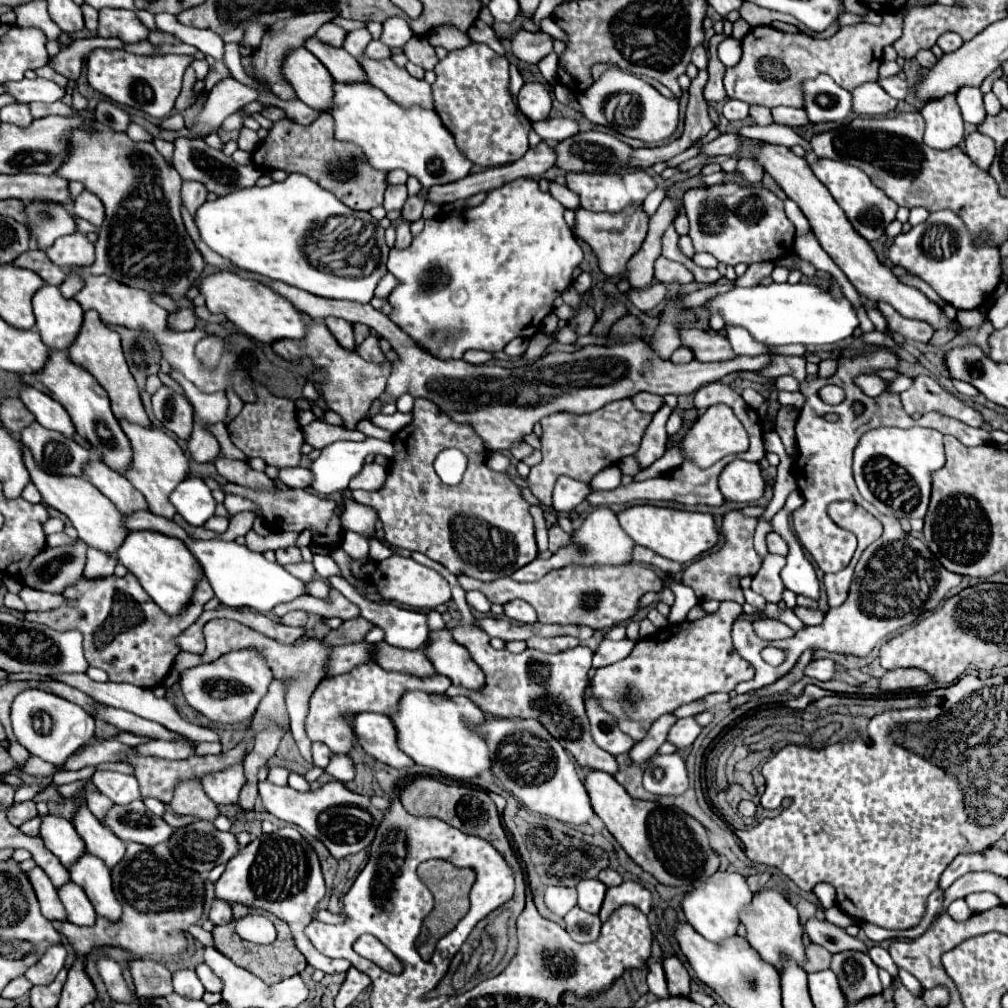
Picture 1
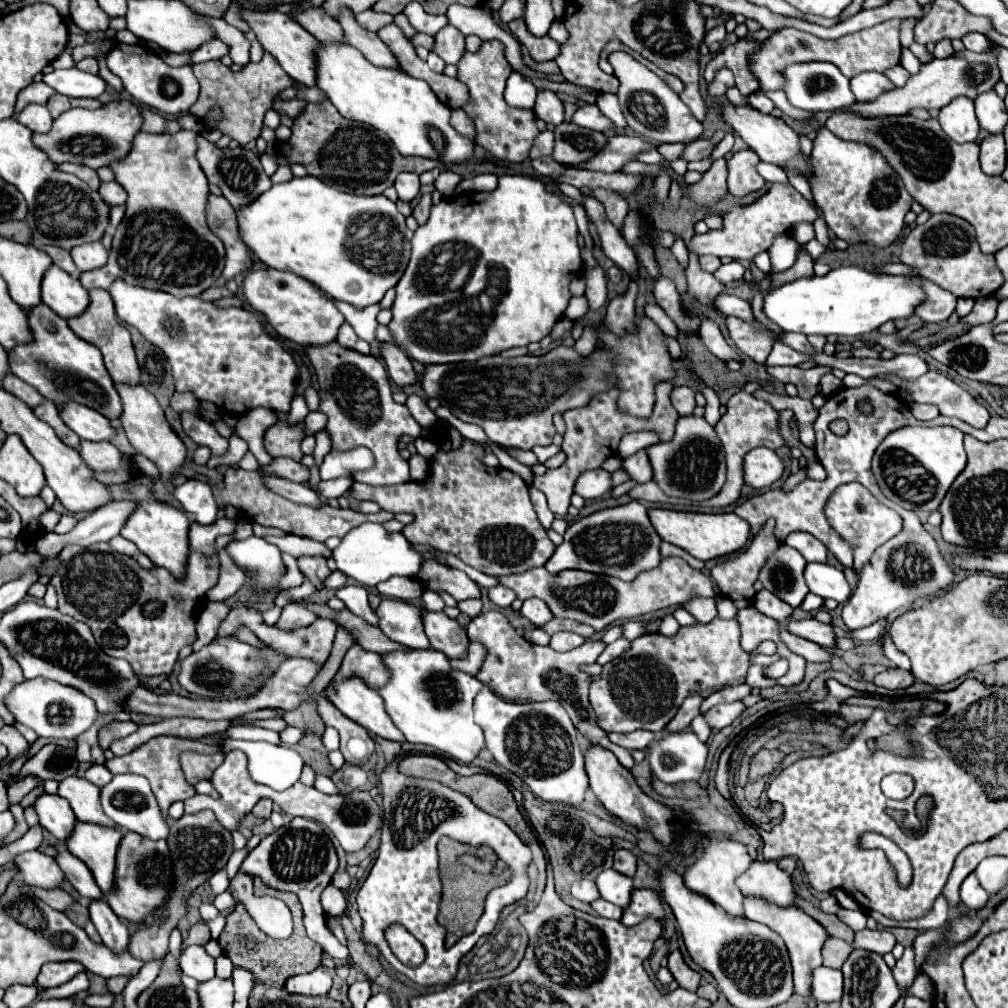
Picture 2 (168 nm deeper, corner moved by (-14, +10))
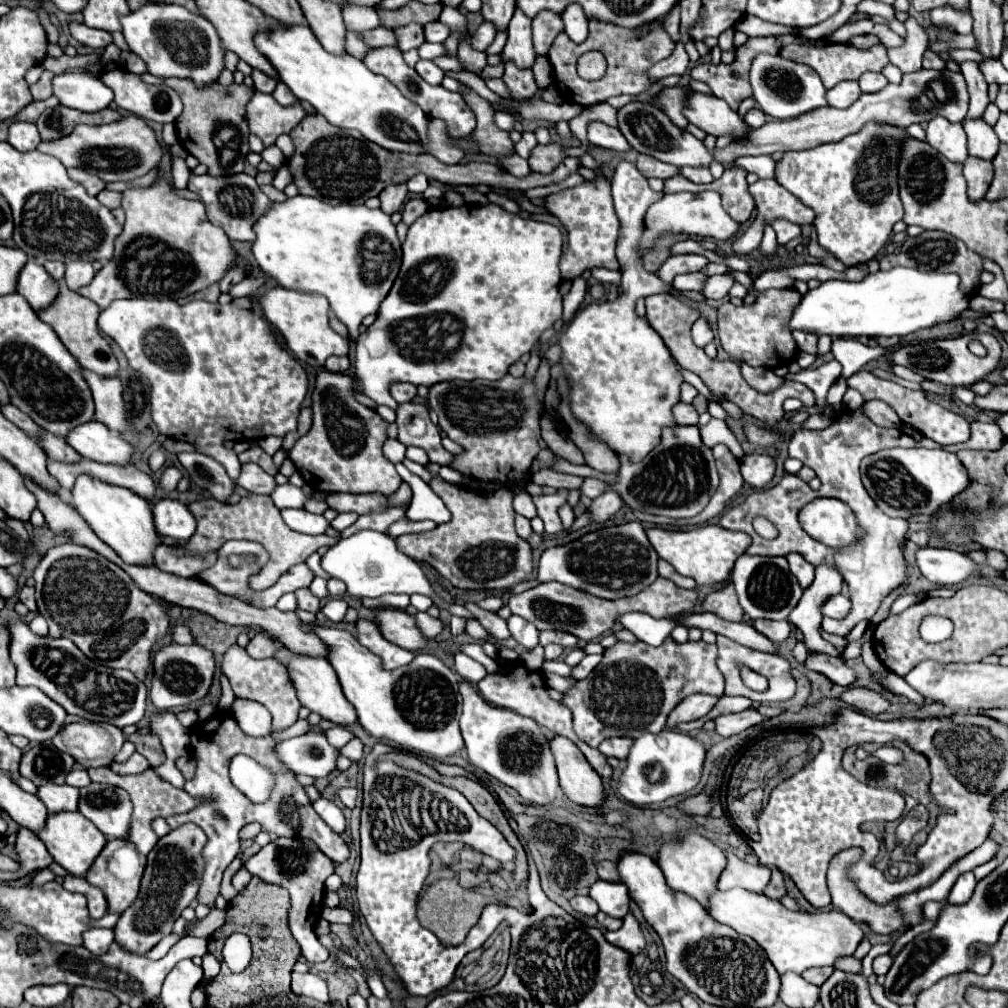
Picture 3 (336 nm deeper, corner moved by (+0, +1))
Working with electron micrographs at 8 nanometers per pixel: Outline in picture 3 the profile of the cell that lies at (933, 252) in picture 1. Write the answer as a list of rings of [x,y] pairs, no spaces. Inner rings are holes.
[[[923,231],[919,237],[907,237],[907,241],[901,245],[901,251],[897,255],[885,255],[881,261],[881,269],[889,271],[897,265],[903,267],[917,267],[921,271],[939,271],[939,273],[959,273],[963,289],[969,295],[975,295],[979,289],[979,273],[983,269],[981,255],[973,253],[971,249],[965,247],[963,241],[955,239],[949,233],[943,231]]]

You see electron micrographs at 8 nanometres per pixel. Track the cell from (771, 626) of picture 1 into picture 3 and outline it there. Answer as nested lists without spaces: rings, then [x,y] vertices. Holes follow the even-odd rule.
[[[813,653],[807,657],[807,667],[811,671],[825,675],[831,683],[841,685],[841,687],[849,687],[851,683],[857,681],[855,671],[851,667],[847,667],[845,661],[841,661],[839,657],[827,657],[823,653]]]

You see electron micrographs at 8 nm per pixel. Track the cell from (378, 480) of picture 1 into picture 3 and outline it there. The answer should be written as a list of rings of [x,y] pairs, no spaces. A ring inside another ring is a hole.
[[[321,371],[315,381],[313,391],[313,427],[301,437],[289,453],[289,459],[295,463],[301,477],[313,487],[313,491],[321,493],[381,493],[391,495],[399,489],[403,479],[395,471],[395,465],[389,463],[381,451],[387,441],[387,421],[381,419],[373,409],[359,405],[353,397],[355,379],[343,373]]]

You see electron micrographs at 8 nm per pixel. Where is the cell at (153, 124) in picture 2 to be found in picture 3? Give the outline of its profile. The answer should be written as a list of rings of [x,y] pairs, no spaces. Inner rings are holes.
[[[179,157],[171,159],[171,167],[173,167],[173,185],[175,185],[175,189],[185,189],[187,181],[189,181],[189,175],[191,175],[189,167]]]

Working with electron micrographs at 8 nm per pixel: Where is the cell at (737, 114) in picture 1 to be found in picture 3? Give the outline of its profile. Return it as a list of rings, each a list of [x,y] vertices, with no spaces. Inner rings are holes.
[[[751,109],[745,115],[745,123],[749,127],[761,127],[761,125],[765,125],[765,113],[761,113],[761,109]]]

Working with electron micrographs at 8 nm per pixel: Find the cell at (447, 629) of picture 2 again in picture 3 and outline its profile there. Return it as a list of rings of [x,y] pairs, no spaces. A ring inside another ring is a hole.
[[[377,609],[377,615],[373,619],[381,633],[387,637],[387,641],[409,649],[409,651],[419,651],[427,645],[427,639],[419,633],[413,615],[407,615],[401,609]]]

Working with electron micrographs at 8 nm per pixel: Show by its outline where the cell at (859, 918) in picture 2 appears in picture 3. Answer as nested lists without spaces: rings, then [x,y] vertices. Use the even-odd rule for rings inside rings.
[[[717,889],[711,893],[709,915],[735,929],[739,935],[755,939],[779,973],[805,971],[809,967],[835,967],[835,961],[839,957],[853,955],[863,939],[861,927],[841,911],[789,911],[779,901],[745,889]]]

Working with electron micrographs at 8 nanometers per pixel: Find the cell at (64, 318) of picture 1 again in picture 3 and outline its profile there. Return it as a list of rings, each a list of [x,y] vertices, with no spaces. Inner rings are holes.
[[[29,259],[19,273],[17,293],[23,295],[35,311],[39,311],[55,301],[59,293],[59,283],[41,265]]]

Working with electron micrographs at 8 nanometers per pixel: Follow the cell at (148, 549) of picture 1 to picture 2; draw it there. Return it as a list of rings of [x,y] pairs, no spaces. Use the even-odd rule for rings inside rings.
[[[141,482],[131,484],[131,490],[135,492],[135,500],[139,502],[139,506],[125,522],[121,536],[131,540],[155,566],[163,566],[175,578],[183,578],[185,568],[187,568],[187,558],[189,558],[189,518],[187,514],[181,510],[175,510],[173,506],[157,502],[151,490]]]

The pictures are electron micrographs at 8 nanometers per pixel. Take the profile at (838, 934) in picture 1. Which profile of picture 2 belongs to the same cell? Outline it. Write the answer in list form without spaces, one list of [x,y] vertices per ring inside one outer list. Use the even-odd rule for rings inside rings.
[[[865,928],[863,932],[855,932],[853,946],[863,948],[863,950],[873,950],[873,952],[879,952],[883,956],[883,954],[893,950],[895,936],[889,930],[869,930],[869,928]]]

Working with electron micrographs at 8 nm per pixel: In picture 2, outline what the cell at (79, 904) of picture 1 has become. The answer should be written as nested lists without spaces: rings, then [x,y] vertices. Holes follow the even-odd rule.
[[[93,900],[89,904],[89,916],[95,924],[103,944],[113,948],[113,952],[125,952],[129,944],[129,930],[127,926],[115,916],[111,906],[105,900]]]

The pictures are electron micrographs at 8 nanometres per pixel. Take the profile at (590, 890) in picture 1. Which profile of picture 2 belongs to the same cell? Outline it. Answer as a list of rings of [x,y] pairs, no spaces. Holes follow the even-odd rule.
[[[611,868],[611,870],[603,870],[597,876],[597,888],[599,888],[601,898],[605,898],[607,902],[611,902],[615,906],[625,908],[629,904],[629,898],[631,898],[633,880]]]

